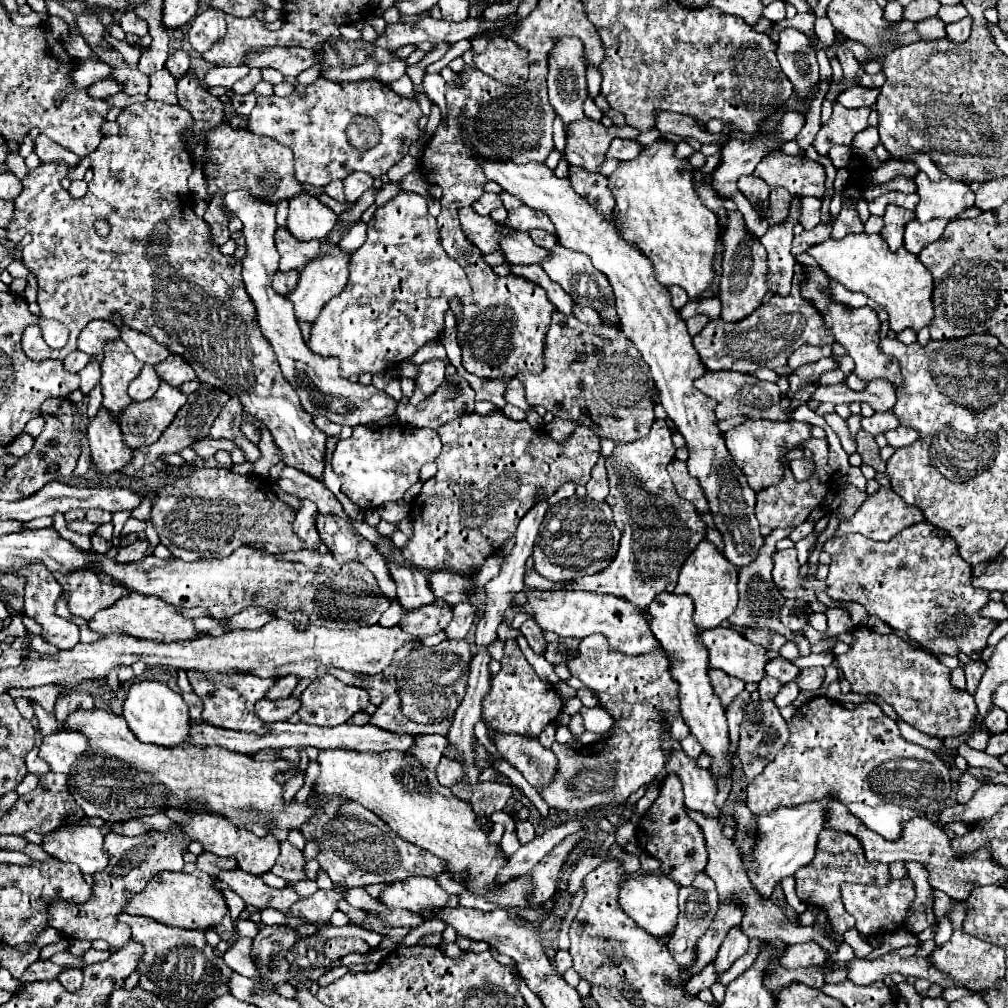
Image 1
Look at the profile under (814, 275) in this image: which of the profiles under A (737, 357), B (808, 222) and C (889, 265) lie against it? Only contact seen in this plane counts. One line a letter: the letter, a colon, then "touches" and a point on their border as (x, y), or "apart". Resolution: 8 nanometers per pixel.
A: touches (816, 305)
B: apart
C: touches (824, 271)

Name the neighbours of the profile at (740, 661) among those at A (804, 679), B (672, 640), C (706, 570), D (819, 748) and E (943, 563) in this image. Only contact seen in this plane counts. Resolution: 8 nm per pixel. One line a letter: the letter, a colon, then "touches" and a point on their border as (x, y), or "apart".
A: apart
B: touches (705, 647)
C: touches (710, 628)
D: apart
E: apart

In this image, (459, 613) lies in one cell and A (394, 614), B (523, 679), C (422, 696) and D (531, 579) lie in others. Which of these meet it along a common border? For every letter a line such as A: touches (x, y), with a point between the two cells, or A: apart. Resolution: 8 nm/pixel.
A: apart
B: apart
C: touches (455, 639)
D: apart

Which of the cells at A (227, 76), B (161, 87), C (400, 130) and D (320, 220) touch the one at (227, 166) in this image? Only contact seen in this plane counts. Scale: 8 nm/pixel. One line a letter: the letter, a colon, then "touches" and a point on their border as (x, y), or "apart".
A: apart
B: apart
C: touches (283, 145)
D: touches (299, 195)

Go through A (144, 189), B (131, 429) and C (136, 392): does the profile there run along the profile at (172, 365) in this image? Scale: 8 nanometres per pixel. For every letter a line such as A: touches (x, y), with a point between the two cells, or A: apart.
A: touches (186, 362)
B: touches (169, 384)
C: touches (157, 374)

